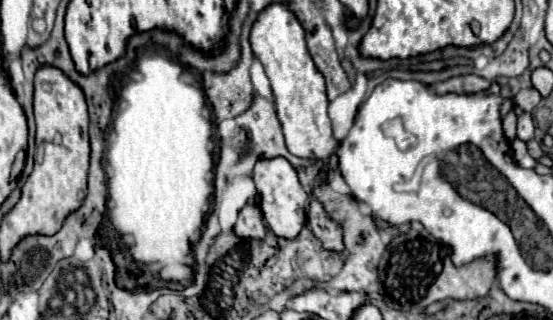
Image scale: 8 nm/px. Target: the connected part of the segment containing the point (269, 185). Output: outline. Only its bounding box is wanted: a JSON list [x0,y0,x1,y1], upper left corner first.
[252,158,310,238]

